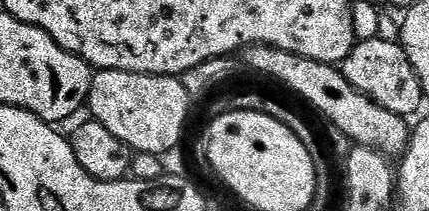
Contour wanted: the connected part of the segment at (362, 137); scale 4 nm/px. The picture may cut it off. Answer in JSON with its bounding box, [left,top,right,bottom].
[241,47,408,157]

